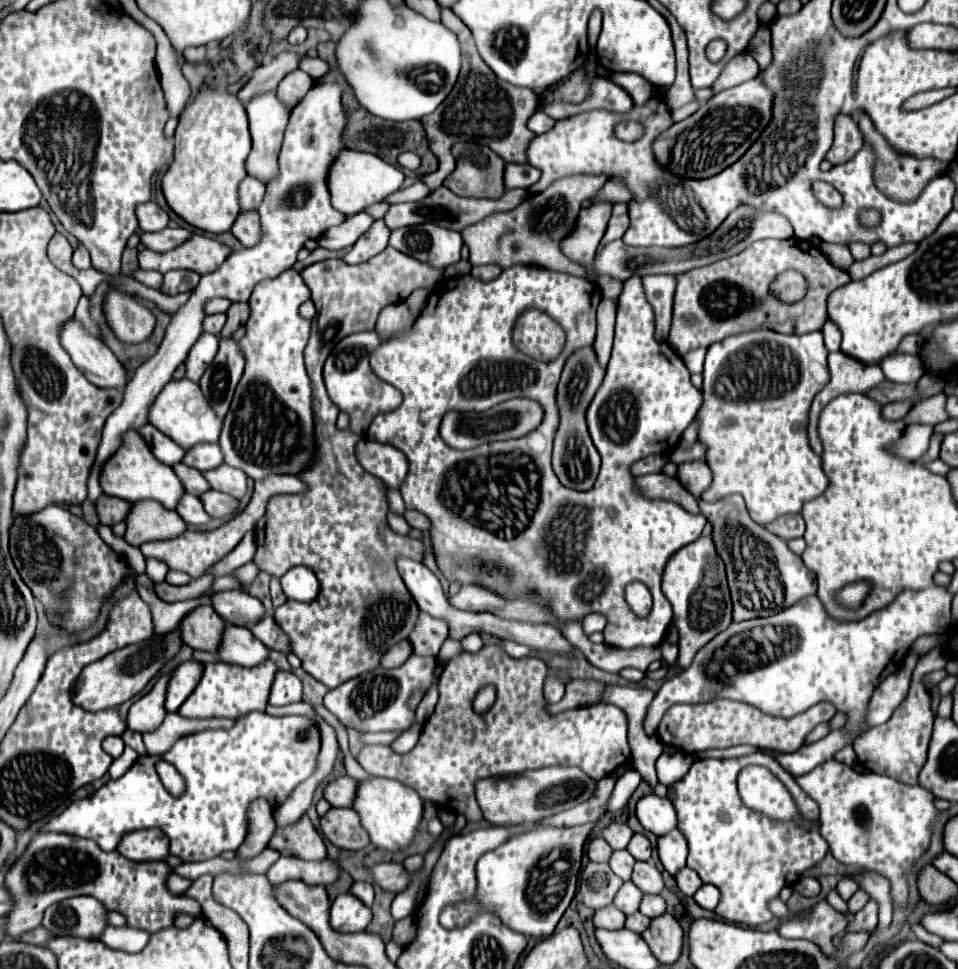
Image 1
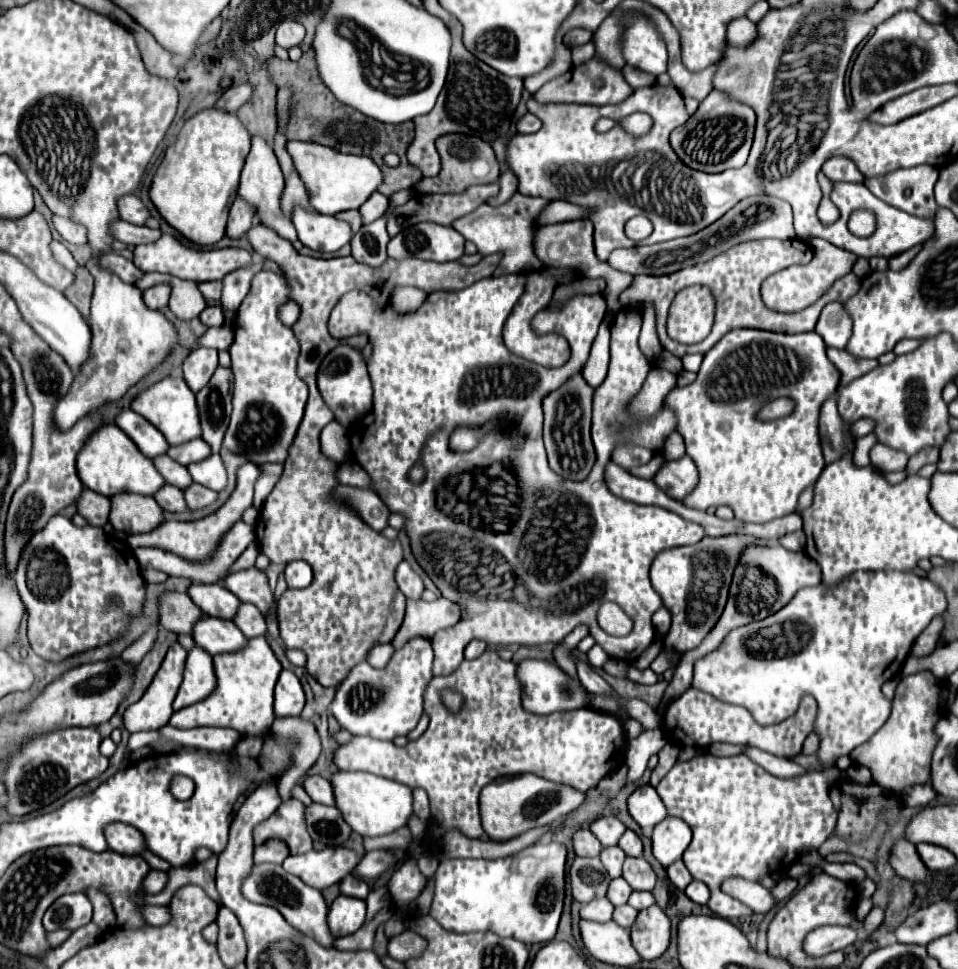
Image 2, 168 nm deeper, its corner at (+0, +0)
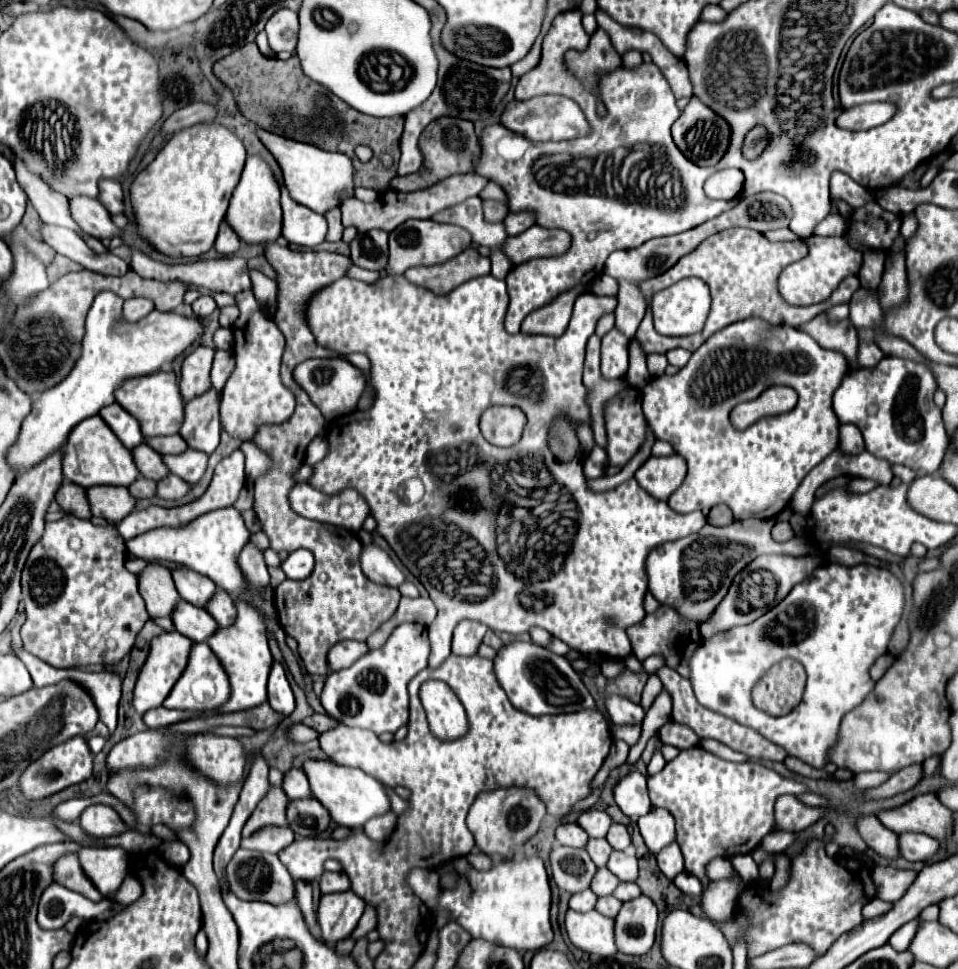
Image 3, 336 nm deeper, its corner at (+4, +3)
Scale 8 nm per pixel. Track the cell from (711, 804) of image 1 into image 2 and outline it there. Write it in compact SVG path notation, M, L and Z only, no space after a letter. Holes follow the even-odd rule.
M712 754L694 756L688 762L676 762L672 770L656 786L668 816L682 818L692 830L692 842L686 848L682 860L690 870L694 880L700 880L710 890L708 908L722 918L740 918L752 914L748 906L720 890L720 884L728 876L742 876L746 880L758 882L764 874L774 874L798 860L804 848L820 848L820 844L830 836L836 826L836 810L828 796L828 780L836 780L838 768L822 772L806 772L794 778L778 778L764 768L752 764L744 754L718 758Z

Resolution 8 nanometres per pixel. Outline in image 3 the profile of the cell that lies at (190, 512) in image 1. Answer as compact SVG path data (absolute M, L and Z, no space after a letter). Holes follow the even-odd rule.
M138 477L128 489L132 491L132 495L136 499L152 499L152 497L156 497L156 483L152 479Z

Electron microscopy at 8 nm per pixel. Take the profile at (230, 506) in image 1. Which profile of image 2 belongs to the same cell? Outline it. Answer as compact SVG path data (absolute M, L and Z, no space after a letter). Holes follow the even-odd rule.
M190 484L188 488L182 490L184 492L184 500L186 500L186 506L196 510L196 508L204 508L208 504L212 504L216 500L216 492L214 490L208 490L206 486L200 486L200 484Z

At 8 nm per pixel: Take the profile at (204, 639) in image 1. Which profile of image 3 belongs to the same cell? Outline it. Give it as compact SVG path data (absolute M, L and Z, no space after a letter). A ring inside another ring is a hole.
M150 563L140 573L138 589L146 601L146 611L152 619L170 617L176 603L180 601L180 595L172 581L172 573L158 563Z

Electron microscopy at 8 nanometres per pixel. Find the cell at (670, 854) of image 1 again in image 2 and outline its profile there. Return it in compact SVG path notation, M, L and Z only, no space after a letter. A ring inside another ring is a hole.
M672 816L664 818L660 824L654 826L654 832L652 832L654 858L662 866L676 862L676 858L682 858L684 850L688 848L690 838L692 838L692 832L684 820L672 818Z

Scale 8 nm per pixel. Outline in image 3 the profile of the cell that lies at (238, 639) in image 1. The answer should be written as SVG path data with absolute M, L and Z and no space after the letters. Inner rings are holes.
M180 601L176 605L176 611L172 613L172 621L178 633L186 635L188 639L196 641L208 641L218 631L216 619L200 607L188 605L188 601Z

